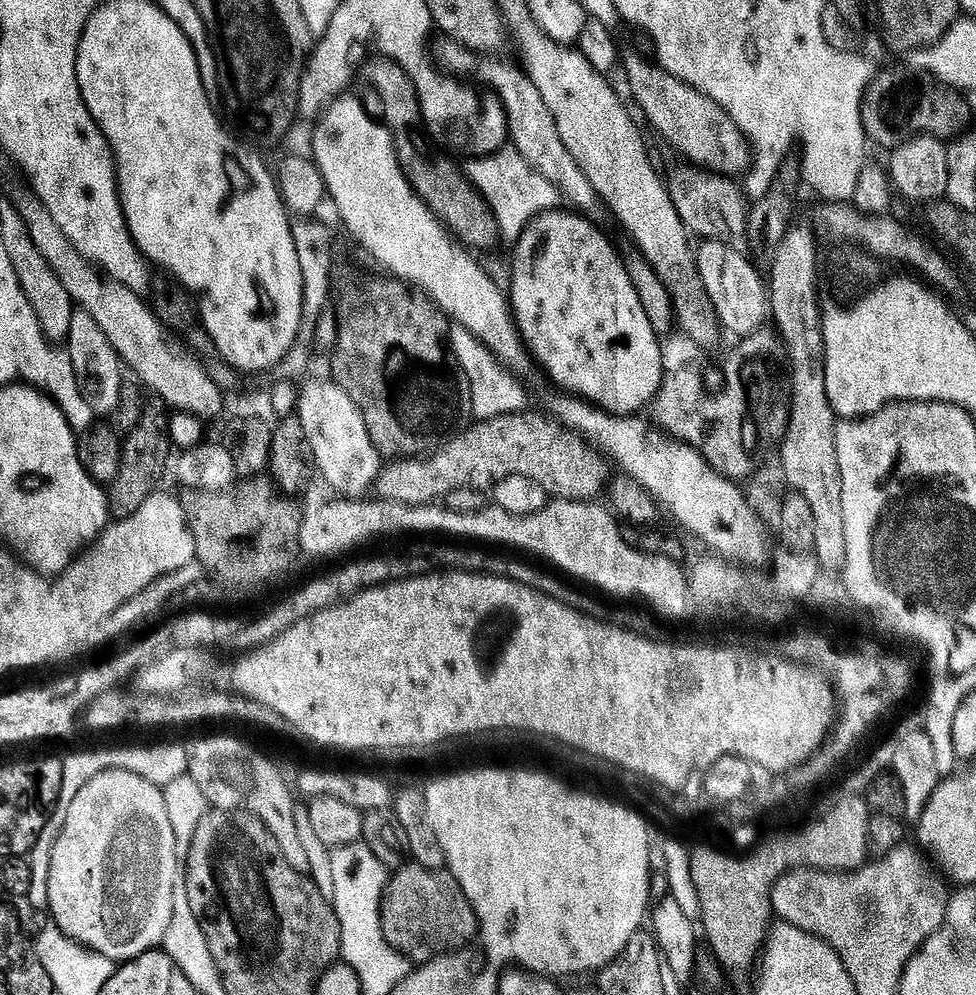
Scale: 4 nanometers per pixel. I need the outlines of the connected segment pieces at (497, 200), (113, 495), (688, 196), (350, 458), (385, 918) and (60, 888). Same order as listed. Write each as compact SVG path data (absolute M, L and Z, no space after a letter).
M501 146L489 156L478 156L467 161L462 171L471 180L474 187L480 189L484 201L488 203L488 209L494 214L494 218L500 227L500 240L514 242L522 234L522 230L535 216L541 212L550 212L561 203L562 197L557 188L542 174L538 174L516 153L511 146Z
M155 398L144 400L142 414L138 422L126 433L126 439L120 446L120 465L114 483L107 485L108 510L113 521L125 520L157 491L160 475L164 467L169 467L170 456L164 447L169 447L168 418L170 412L164 401Z
M683 166L666 178L670 200L675 212L691 235L703 240L722 242L747 257L750 254L747 238L748 200L745 200L736 180L721 173L709 172L695 166Z
M303 381L298 388L294 409L296 419L302 423L313 465L323 480L344 498L358 498L364 490L373 487L382 467L382 457L369 440L365 422L354 402L335 381Z
M405 862L387 877L387 884L380 900L380 922L382 934L390 947L409 962L432 960L435 956L446 956L469 943L468 939L477 935L476 915L462 894L462 886L444 868L427 868L421 864Z
M107 768L82 786L78 794L74 794L70 801L70 807L66 810L66 818L58 830L58 838L50 850L50 870L48 871L48 891L46 893L46 908L52 911L51 923L57 924L64 935L71 940L78 941L83 948L88 948L91 952L102 954L110 958L113 962L123 962L131 960L133 956L147 952L150 948L155 948L163 941L166 934L166 926L170 926L170 914L174 906L174 894L178 891L178 857L174 846L174 832L168 832L170 817L164 816L166 806L160 804L161 785L150 782L130 770L118 770L117 768Z

